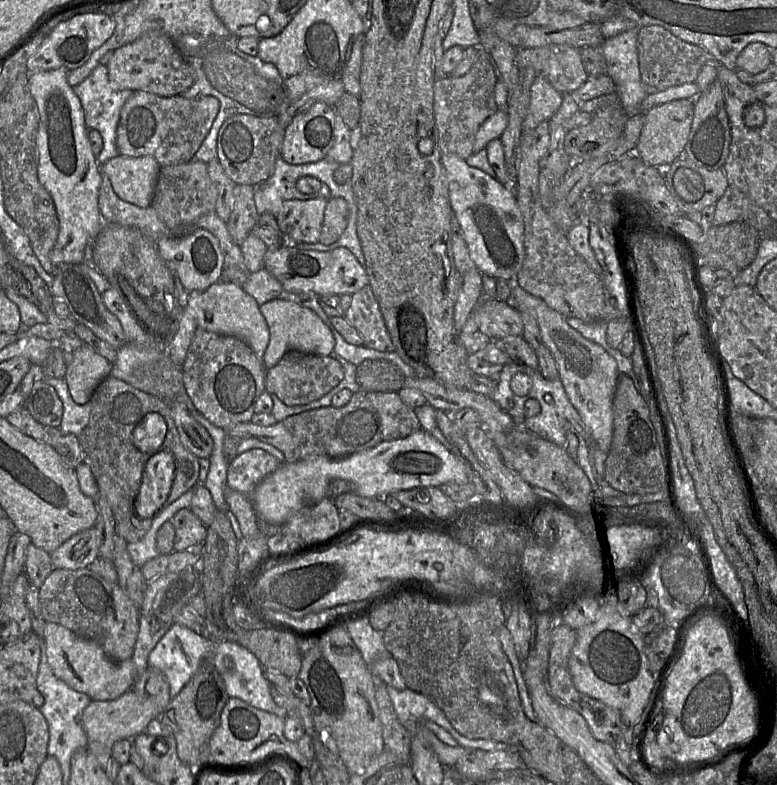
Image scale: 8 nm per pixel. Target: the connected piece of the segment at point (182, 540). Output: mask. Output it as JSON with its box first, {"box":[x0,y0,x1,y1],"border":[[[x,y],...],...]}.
{"box":[169,508,207,551],"border":[[[183,508],[169,520],[175,530],[174,551],[184,551],[187,548],[204,543],[207,527],[189,508]]]}

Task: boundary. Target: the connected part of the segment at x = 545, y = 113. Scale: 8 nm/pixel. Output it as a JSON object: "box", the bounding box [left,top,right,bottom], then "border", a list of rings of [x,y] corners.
{"box":[524,76,563,130],"border":[[[536,76],[530,89],[530,103],[524,130],[533,130],[541,122],[548,121],[562,104],[563,94],[542,76]]]}

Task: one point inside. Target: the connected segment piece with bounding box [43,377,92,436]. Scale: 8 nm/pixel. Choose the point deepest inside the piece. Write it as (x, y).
(75, 418)

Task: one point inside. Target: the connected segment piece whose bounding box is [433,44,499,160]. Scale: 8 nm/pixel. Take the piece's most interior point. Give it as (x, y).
(461, 104)

